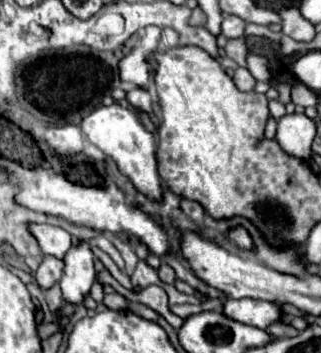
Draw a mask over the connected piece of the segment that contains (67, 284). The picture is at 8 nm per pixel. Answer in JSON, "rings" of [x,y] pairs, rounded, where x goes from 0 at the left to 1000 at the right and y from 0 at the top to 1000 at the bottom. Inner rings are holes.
{"rings":[[[246,683],[246,694],[227,694],[209,711],[196,739],[202,739],[190,785],[196,847],[209,858],[252,864],[259,841],[277,836],[277,819],[296,796],[296,762],[290,762],[296,722],[283,711],[283,694],[271,683]]]}

